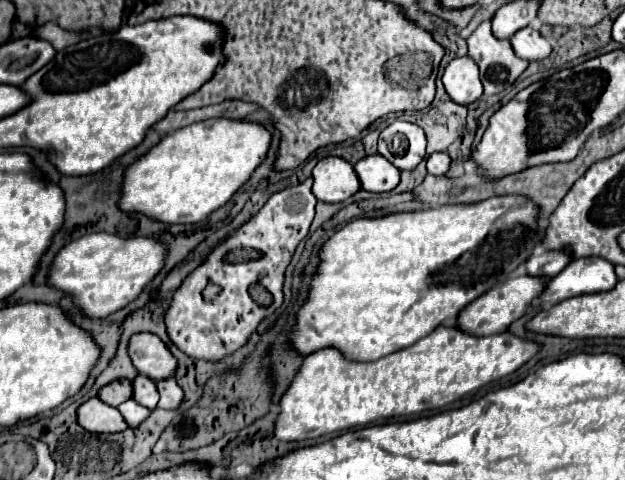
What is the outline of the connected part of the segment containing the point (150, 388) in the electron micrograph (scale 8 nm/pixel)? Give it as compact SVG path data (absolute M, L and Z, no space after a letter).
M138 375L132 381L132 399L148 409L154 409L158 405L158 389L156 383L150 377Z

